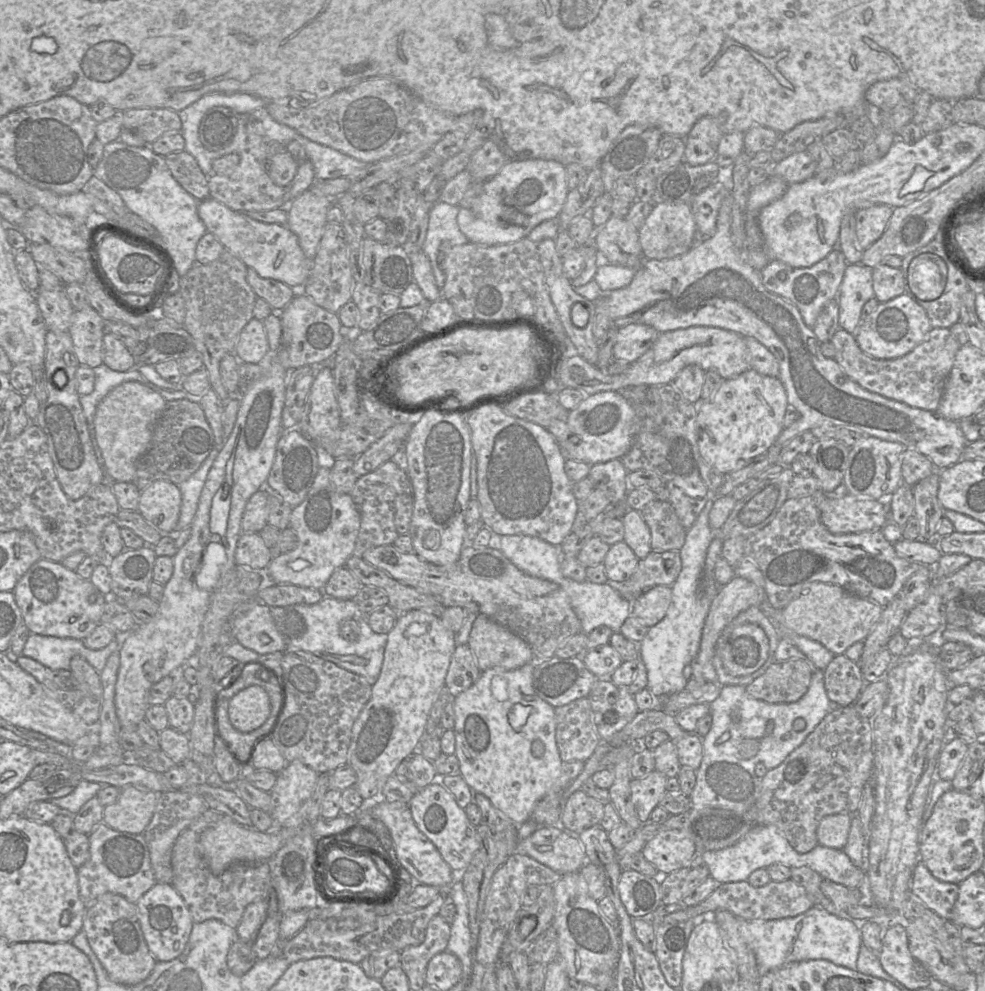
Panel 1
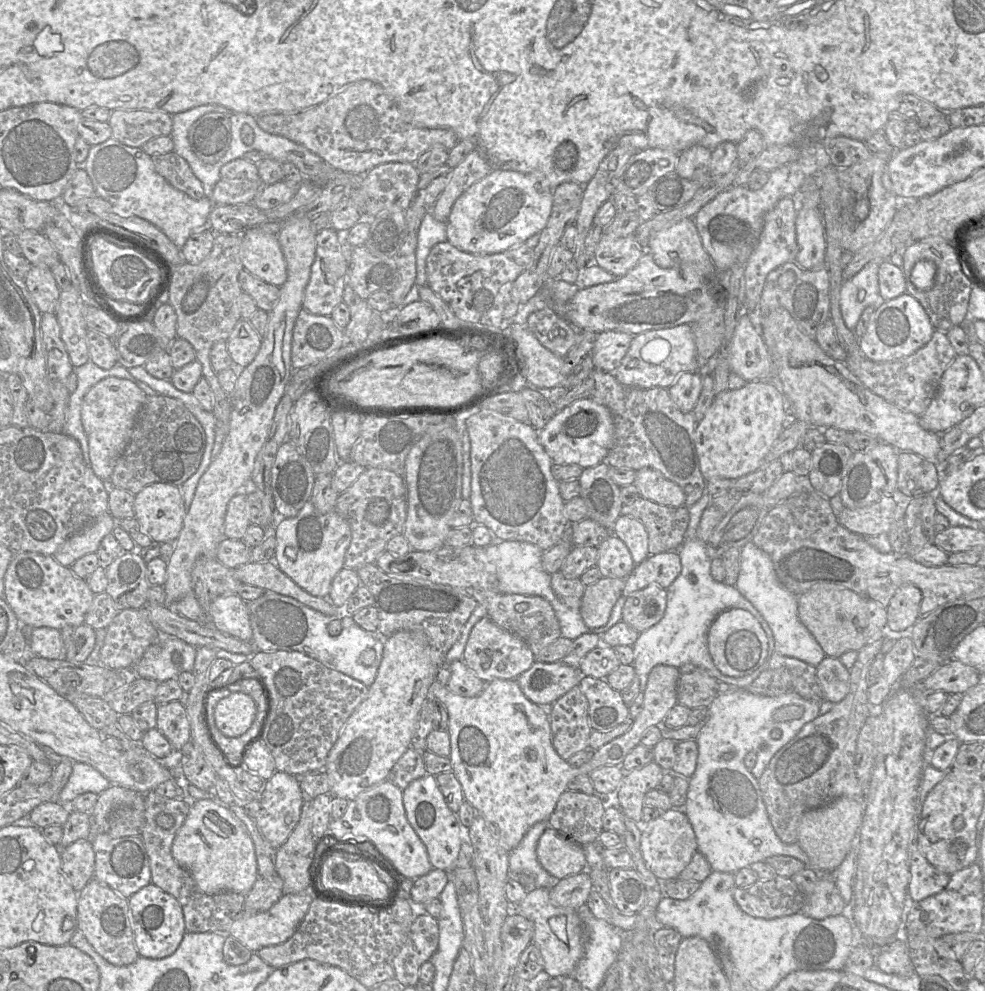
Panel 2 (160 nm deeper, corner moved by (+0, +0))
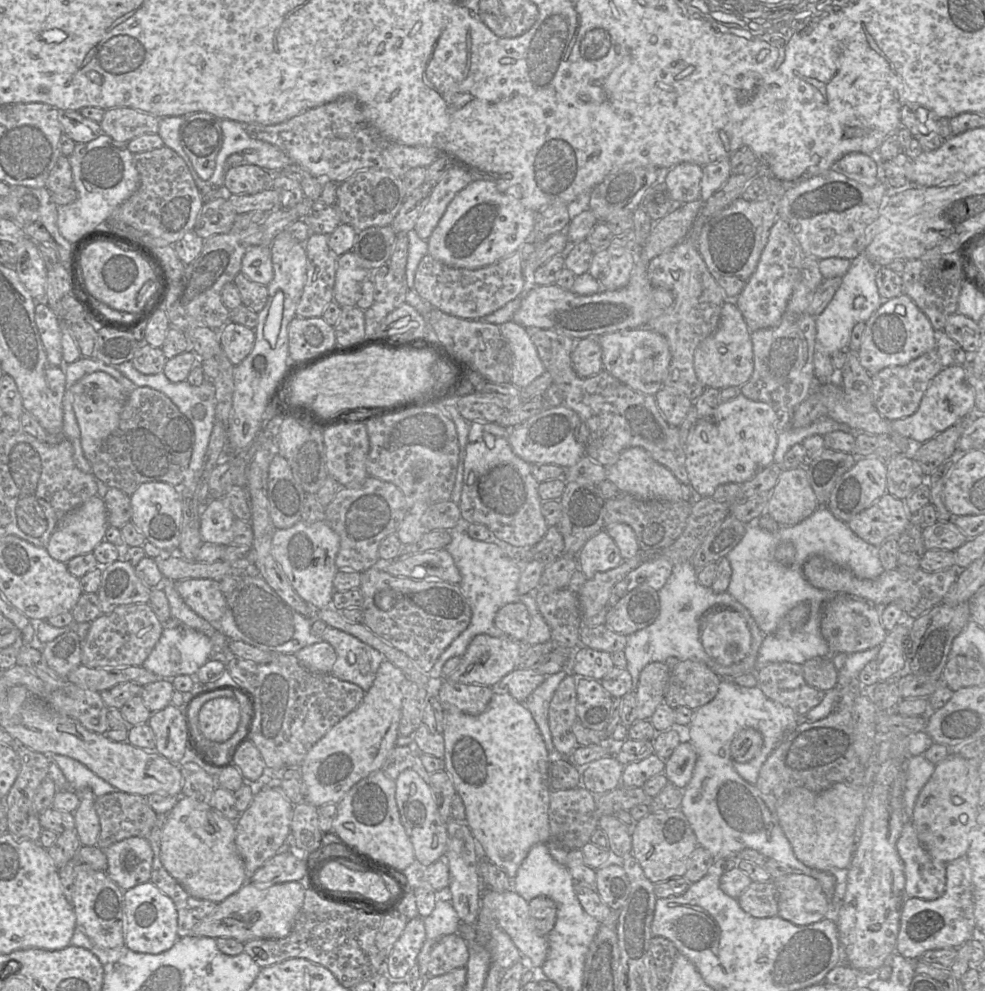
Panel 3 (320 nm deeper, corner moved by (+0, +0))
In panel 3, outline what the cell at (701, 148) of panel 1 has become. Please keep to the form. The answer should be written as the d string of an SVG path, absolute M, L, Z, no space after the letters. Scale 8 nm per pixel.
M684 162L664 171L664 182L677 205L700 198L702 168L700 165Z

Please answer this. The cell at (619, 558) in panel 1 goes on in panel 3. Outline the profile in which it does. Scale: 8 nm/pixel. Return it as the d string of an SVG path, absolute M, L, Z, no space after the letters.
M600 530L583 546L577 556L579 570L587 579L596 573L606 572L619 567L624 561L615 541L606 530Z

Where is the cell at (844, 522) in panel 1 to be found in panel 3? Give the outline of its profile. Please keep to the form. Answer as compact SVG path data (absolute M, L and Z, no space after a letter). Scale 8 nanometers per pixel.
M885 493L869 508L855 515L847 525L865 542L880 547L886 540L898 538L910 522L905 501Z

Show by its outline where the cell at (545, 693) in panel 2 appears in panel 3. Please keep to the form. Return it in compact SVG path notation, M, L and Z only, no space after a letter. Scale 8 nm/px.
M515 669L497 684L497 689L508 692L515 700L523 703L546 679L536 669Z

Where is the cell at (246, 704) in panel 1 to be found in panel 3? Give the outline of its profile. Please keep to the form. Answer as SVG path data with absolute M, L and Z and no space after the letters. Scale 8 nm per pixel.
M216 698L206 702L199 713L199 729L212 742L225 742L237 731L241 704L233 698Z

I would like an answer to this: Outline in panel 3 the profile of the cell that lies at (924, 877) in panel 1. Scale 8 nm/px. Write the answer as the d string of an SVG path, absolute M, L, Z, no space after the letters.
M912 821L904 825L896 849L904 864L907 898L934 900L942 896L946 889L946 863L927 852Z

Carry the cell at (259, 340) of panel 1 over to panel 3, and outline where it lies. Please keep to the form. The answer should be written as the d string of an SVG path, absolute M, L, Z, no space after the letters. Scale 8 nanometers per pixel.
M228 321L219 330L219 343L229 361L239 365L254 347L255 331L241 324Z

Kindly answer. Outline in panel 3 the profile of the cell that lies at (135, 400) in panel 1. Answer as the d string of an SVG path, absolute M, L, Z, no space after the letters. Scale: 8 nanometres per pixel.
M105 372L85 375L72 386L71 390L73 410L81 432L81 446L86 459L90 462L95 458L105 439L117 429L129 392Z

